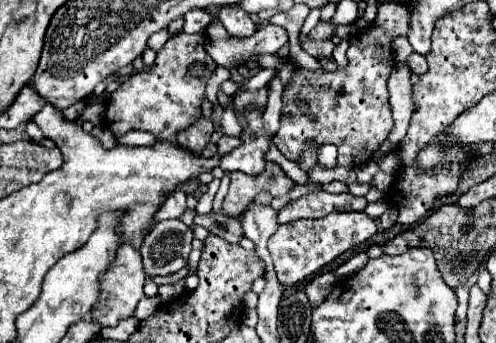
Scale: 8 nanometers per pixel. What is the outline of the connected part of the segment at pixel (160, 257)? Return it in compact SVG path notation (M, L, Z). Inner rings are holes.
M163 220L147 234L141 258L147 278L175 274L187 266L193 242L193 230L181 220Z

